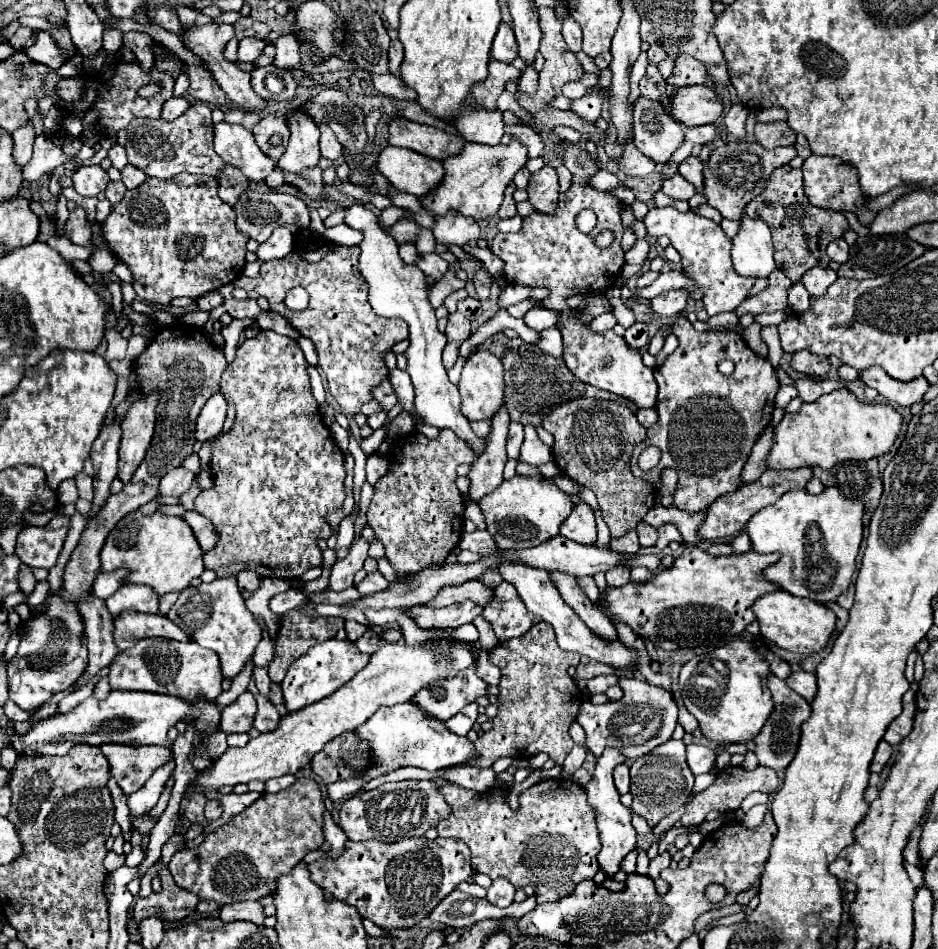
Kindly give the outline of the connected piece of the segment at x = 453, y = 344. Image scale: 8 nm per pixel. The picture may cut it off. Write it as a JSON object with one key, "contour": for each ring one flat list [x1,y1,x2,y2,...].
{"contour":[[462,312,448,314,448,326,446,326,444,334,448,338,444,350,452,350,452,352,444,352,446,354,444,360,446,360,446,366,454,366,460,344,470,336,470,320]]}

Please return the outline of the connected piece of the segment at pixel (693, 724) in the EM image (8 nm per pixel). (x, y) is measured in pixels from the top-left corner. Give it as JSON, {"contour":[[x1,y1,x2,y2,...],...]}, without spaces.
{"contour":[[678,704,678,710,680,710,680,712,678,712,678,724,680,724,688,734,690,734,690,732,694,732,694,730,698,728,698,722,694,720,694,716,692,716,692,714,688,714,688,712,686,712,686,708,684,708,682,704]]}

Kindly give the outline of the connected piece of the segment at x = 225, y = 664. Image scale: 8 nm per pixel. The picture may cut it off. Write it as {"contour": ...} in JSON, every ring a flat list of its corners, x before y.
{"contour":[[236,576,216,578,212,584,200,584,196,588,186,588,176,604,168,610,166,618,170,618,176,626,184,628,192,642,202,648,210,648,218,654,224,678,234,678,242,672,242,668,252,660,256,644,262,640,262,630,254,622,252,614,246,610,240,590,236,586]]}

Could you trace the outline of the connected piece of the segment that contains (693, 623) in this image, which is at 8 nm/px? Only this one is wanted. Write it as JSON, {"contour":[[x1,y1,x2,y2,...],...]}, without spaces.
{"contour":[[698,546,684,548,682,556,674,562,672,568,660,570,658,574,652,576,650,582,646,584,634,584,628,582,626,586,620,588,608,588,606,602,608,608,598,604,598,608,608,614,616,616,618,620,626,622,638,636,646,636,656,648,674,652,682,648,696,648,696,646,710,646,718,648,726,644,732,638,738,638,744,628,756,620,752,612,752,604,770,592,780,590,774,582,764,578,764,568,776,564,780,560,780,554,758,554,758,552,744,552,744,554,732,554,732,556,710,556,708,552,700,550]]}

